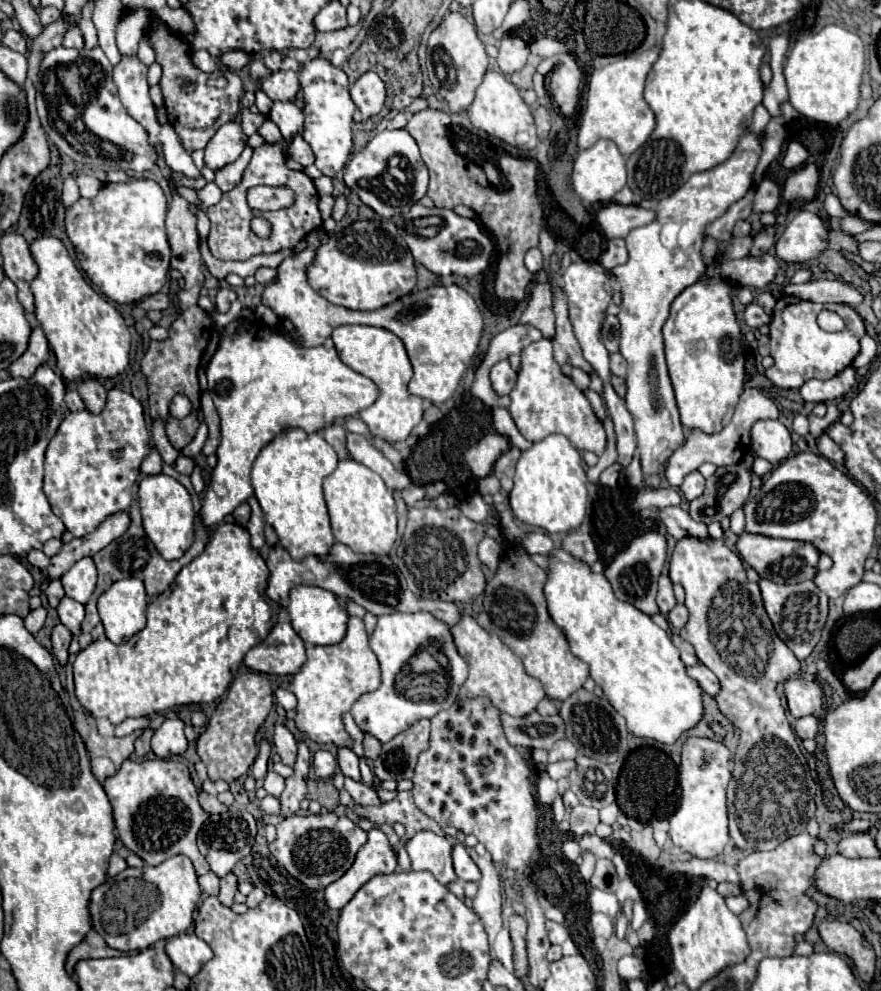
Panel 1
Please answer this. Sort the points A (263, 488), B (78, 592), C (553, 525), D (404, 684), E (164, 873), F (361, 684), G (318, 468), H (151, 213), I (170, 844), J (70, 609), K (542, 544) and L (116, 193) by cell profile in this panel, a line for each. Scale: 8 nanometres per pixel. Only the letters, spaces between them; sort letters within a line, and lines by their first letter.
A G
B
C
D
E
F
H L
I
J
K

